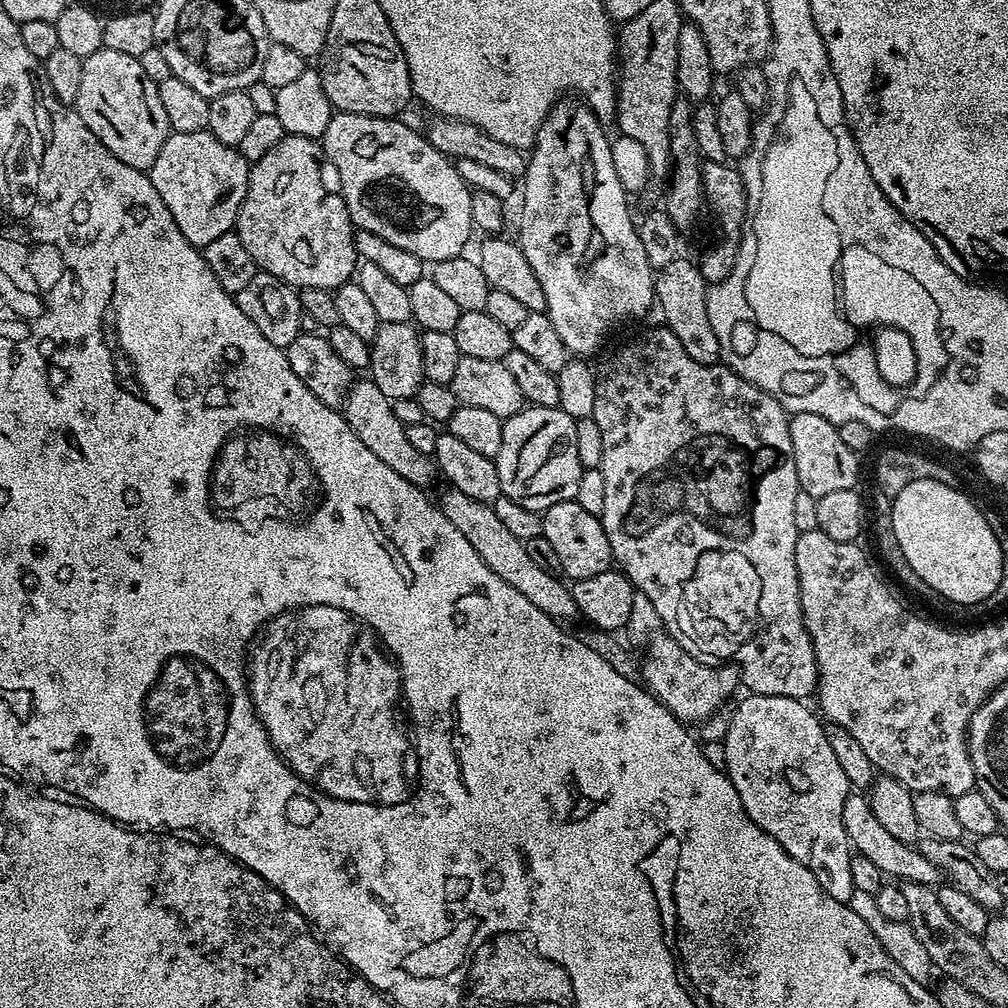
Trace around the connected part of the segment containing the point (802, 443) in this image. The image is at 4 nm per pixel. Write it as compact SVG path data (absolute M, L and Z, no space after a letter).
M795 413L789 419L790 442L794 446L794 466L798 474L800 491L810 494L816 500L822 494L831 494L837 490L856 488L856 479L862 476L862 464L857 453L842 442L839 427L826 418L818 418L818 414Z

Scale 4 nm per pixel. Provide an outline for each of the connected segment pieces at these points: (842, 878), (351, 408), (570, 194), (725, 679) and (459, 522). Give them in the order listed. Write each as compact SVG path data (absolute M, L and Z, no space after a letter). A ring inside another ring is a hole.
M748 694L745 697L745 700L737 706L736 713L733 714L732 721L728 724L728 733L724 736L724 764L722 763L722 768L728 781L734 786L734 790L738 790L738 798L750 819L763 832L773 836L799 864L806 866L806 870L810 870L810 874L814 874L814 878L818 878L818 886L822 886L822 890L826 894L830 894L830 898L834 898L834 902L851 904L852 893L856 891L854 878L850 875L850 862L854 855L854 849L848 843L848 835L842 822L842 806L850 794L850 785L842 766L838 766L838 758L834 758L834 750L824 733L825 725L822 723L821 717L815 711L812 713L807 708L809 705L802 700L786 698L785 696L758 696L755 694Z
M371 378L357 379L348 389L348 397L342 405L342 415L350 430L354 430L354 434L362 438L363 444L381 462L386 462L386 466L390 466L394 474L402 474L406 482L423 489L429 487L428 483L432 479L437 479L438 469L435 463L429 457L418 454L418 450L414 450L414 445L406 438L405 425L398 422L398 418L394 418L392 401L386 398L386 394L382 394L382 390L378 390L378 386Z
M561 98L556 105L548 111L548 116L542 122L542 126L536 135L536 142L530 149L530 155L526 160L526 167L522 177L524 183L524 205L520 208L520 236L518 243L522 254L526 254L526 262L530 262L530 270L534 270L534 278L538 278L538 286L542 286L542 294L546 294L546 306L550 322L554 322L554 330L566 342L569 353L576 358L591 357L591 352L600 348L604 335L611 330L615 324L623 320L632 320L635 316L644 316L648 307L653 307L656 298L656 282L654 270L648 264L646 249L642 247L642 238L637 225L632 224L632 212L628 209L629 193L624 191L622 183L618 180L617 171L614 170L614 161L611 158L612 140L604 133L605 125L597 116L588 109L587 103L576 98Z
M653 635L647 641L646 647L648 649L644 654L642 652L642 663L638 669L639 675L644 675L643 687L651 692L662 706L669 708L685 726L693 726L692 724L700 724L703 720L710 719L735 694L736 687L741 687L740 672L735 664L720 662L713 666L693 655L673 636Z
M448 486L445 489L440 500L438 499L442 514L446 514L450 522L454 522L454 527L465 536L466 542L470 542L470 546L478 550L478 558L482 558L482 562L486 562L486 566L490 566L490 570L494 570L494 574L502 578L502 582L514 586L518 594L534 602L538 610L542 610L557 622L565 622L564 620L570 619L572 615L574 617L577 615L578 611L569 585L560 576L551 576L546 574L546 570L538 570L538 566L534 566L533 560L526 554L524 541L510 534L509 528L499 520L493 505L474 502L457 488Z

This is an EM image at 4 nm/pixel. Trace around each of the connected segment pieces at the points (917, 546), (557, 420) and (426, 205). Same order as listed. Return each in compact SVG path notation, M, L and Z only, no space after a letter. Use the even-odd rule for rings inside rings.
M918 478L918 482L910 482L903 490L898 490L898 498L894 498L890 511L894 538L902 554L906 554L910 570L924 576L928 584L936 584L936 588L940 588L940 598L945 601L953 600L956 604L983 605L990 598L990 594L998 590L1006 555L998 544L994 530L980 512L976 500L967 491L944 485L942 481L934 478Z
M525 406L518 414L504 421L502 426L502 450L495 456L498 482L502 495L543 514L550 506L558 502L575 500L578 494L578 482L584 473L582 462L578 462L578 434L576 421L570 418L561 408L537 408Z
M333 111L330 118L330 126L326 126L326 134L322 138L322 152L326 157L327 163L329 160L336 167L336 176L340 179L338 191L344 197L353 225L359 231L378 234L378 238L386 238L386 242L392 243L393 246L399 246L402 250L410 250L410 254L414 254L419 260L425 262L459 256L467 249L464 247L467 246L468 239L474 236L472 219L470 218L470 198L473 191L462 178L462 174L458 174L455 163L449 157L445 156L444 153L439 152L429 142L427 135L420 133L419 136L410 125L403 124L402 121L403 119L390 116L367 116L366 114L354 114L353 112Z

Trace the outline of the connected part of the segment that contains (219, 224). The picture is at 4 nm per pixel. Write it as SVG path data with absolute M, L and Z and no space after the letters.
M205 130L194 134L178 134L172 132L166 138L162 150L158 150L158 158L154 158L154 166L150 169L152 185L158 194L162 194L162 202L166 202L166 210L178 222L178 230L198 249L204 249L214 238L222 238L222 234L233 231L240 213L242 202L248 189L248 173L250 161L233 145L218 142L212 133Z

